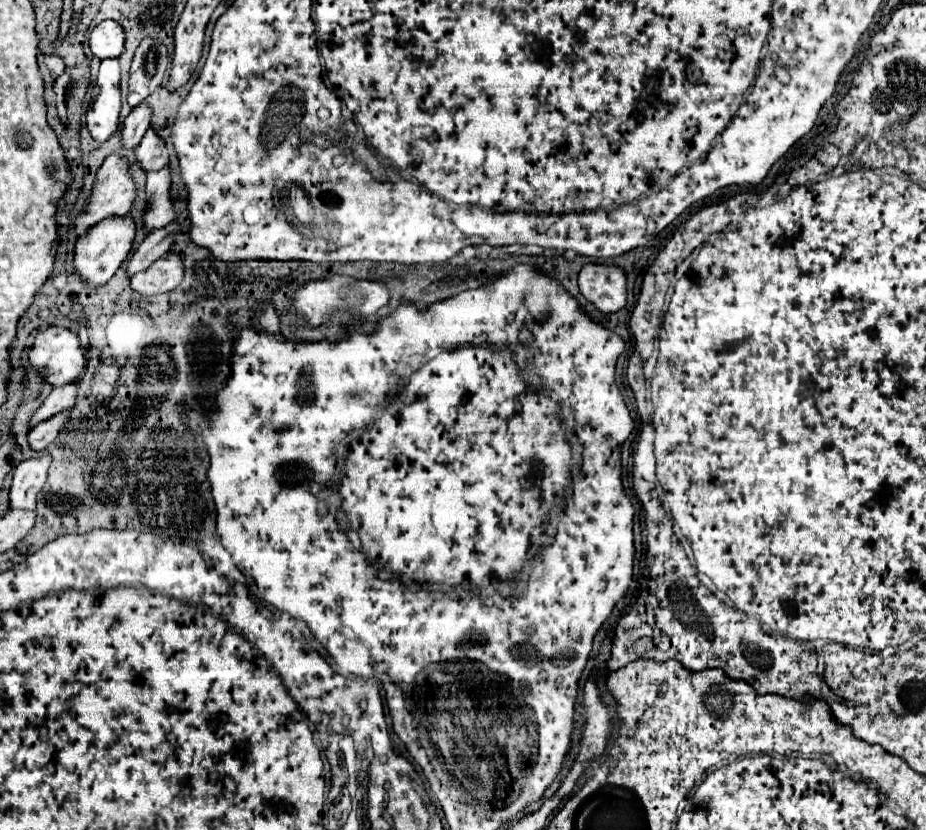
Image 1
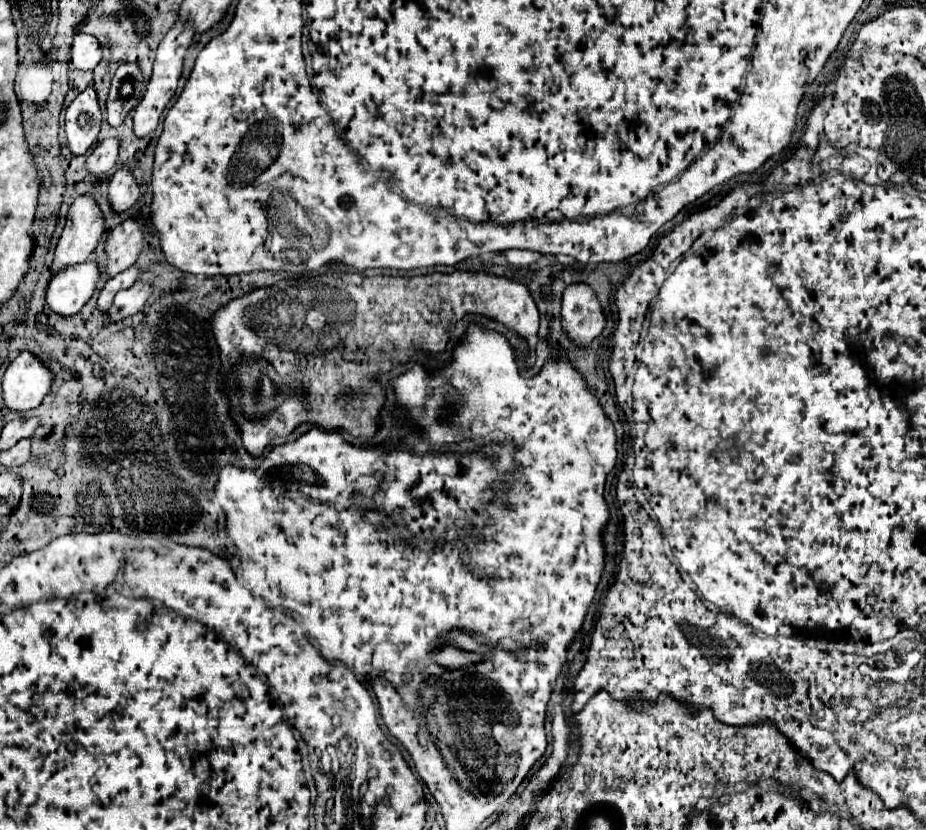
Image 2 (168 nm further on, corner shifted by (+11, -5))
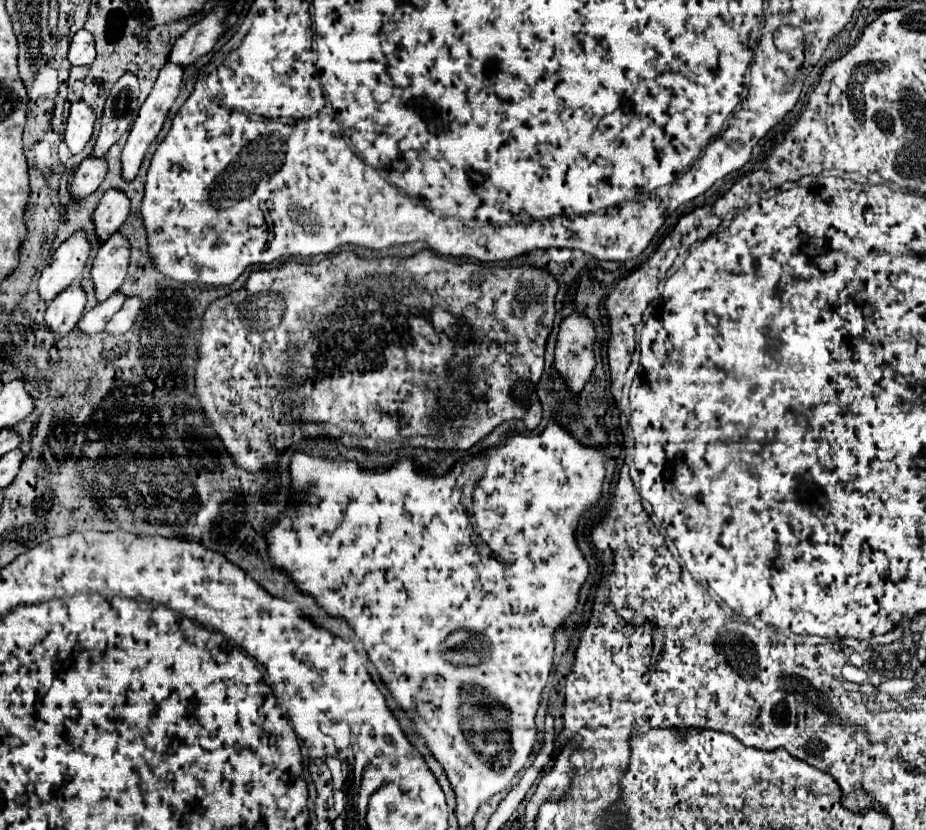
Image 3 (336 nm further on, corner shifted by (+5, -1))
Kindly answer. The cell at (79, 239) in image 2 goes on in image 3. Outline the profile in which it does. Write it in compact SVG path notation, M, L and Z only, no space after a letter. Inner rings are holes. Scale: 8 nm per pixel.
M80 229L54 251L38 281L38 293L42 301L52 301L60 291L64 291L64 287L70 287L70 283L80 279L90 249L88 235Z

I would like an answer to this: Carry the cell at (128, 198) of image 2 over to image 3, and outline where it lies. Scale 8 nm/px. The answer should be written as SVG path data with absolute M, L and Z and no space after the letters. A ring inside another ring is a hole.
M108 189L94 211L94 225L100 241L106 241L130 215L130 199L120 189Z

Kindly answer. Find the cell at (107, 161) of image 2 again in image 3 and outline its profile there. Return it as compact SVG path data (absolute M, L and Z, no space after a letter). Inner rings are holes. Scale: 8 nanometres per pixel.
M104 157L82 159L82 163L72 179L72 187L70 187L72 199L82 199L82 197L88 197L90 193L94 193L98 189L98 185L102 183L106 171L108 171L108 163Z

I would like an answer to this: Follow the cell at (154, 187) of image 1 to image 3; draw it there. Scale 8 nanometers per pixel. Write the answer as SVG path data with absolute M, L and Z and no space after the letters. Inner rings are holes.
M116 233L102 243L92 265L92 279L98 301L108 299L108 295L122 285L128 273L128 265L130 265L130 241L122 233Z

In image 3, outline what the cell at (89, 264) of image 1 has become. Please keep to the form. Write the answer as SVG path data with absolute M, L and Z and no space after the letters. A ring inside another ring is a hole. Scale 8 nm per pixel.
M72 283L68 289L60 291L56 299L50 301L46 309L46 323L56 333L68 333L80 321L84 307L86 307L86 291L82 289L82 285Z

